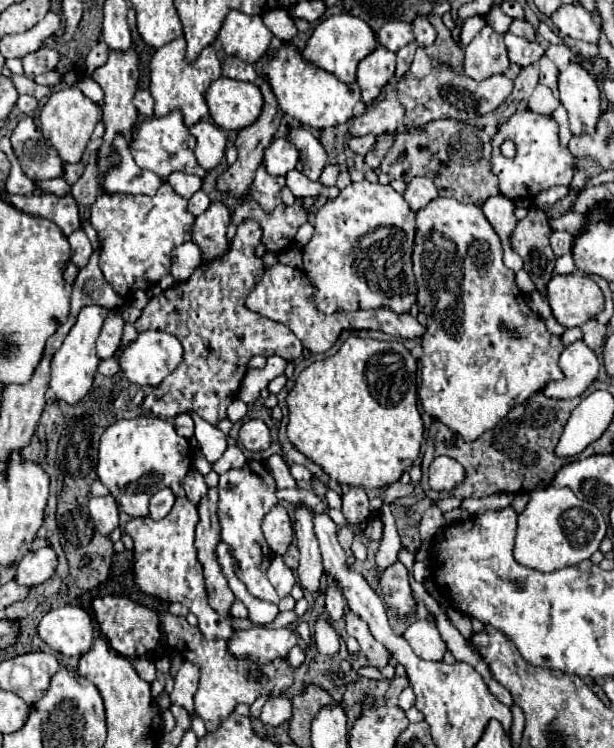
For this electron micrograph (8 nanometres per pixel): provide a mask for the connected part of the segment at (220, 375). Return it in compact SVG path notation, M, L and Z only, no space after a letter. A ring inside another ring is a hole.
M247 219L239 225L237 235L231 241L231 249L225 255L213 259L211 263L203 263L187 281L153 297L135 321L137 331L159 329L175 335L183 345L183 361L161 385L153 387L143 401L145 409L149 409L155 417L175 419L179 413L195 411L207 423L217 425L227 417L229 403L237 399L237 387L253 355L279 355L287 361L301 355L303 345L293 331L289 331L289 327L245 307L247 295L265 273L263 261L255 257L259 239L259 225Z

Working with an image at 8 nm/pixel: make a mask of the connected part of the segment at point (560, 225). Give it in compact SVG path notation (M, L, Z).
M569 211L565 215L561 215L561 219L551 219L551 229L557 229L557 231L569 231L571 235L579 235L583 231L587 223L587 217L583 213L575 213L575 211Z

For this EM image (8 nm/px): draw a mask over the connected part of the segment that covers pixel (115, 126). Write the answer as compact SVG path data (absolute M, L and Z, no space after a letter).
M133 47L127 51L109 49L107 63L97 67L91 75L105 91L105 101L103 101L103 123L105 123L105 137L103 139L105 141L103 141L103 147L99 149L99 167L103 167L103 169L117 163L117 155L113 155L113 145L111 145L113 135L123 133L131 141L131 133L133 133L133 127L137 123L137 109L133 107L133 91L137 89L137 79L139 79L137 63L139 63L139 59L137 59L137 53Z

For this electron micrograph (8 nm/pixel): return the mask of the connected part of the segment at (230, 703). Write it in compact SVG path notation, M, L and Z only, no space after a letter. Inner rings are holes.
M167 613L163 617L163 631L167 635L167 643L183 655L185 661L191 661L199 667L199 689L195 693L195 713L205 721L207 731L217 731L219 725L233 713L235 705L247 703L251 705L259 695L281 695L287 687L293 685L293 669L285 663L285 659L275 659L269 665L257 665L249 659L237 659L229 655L227 641L213 639L207 641L199 627L191 627L185 617L175 617Z

